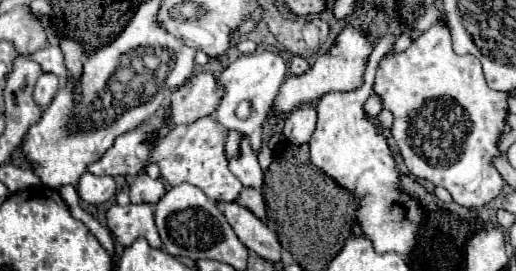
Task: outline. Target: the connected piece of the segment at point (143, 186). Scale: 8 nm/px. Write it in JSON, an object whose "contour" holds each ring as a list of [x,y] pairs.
{"contour":[[[140,172],[134,178],[134,182],[130,184],[130,200],[132,200],[132,204],[142,204],[142,202],[154,204],[164,196],[164,192],[166,192],[164,182],[160,178],[154,180],[144,172]]]}

